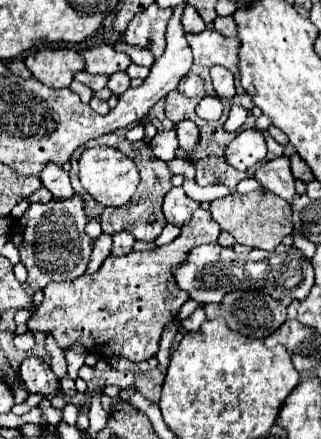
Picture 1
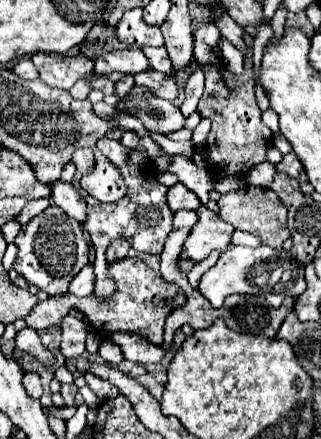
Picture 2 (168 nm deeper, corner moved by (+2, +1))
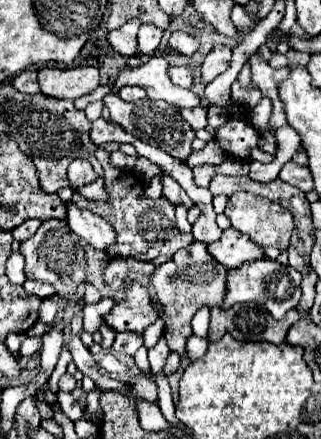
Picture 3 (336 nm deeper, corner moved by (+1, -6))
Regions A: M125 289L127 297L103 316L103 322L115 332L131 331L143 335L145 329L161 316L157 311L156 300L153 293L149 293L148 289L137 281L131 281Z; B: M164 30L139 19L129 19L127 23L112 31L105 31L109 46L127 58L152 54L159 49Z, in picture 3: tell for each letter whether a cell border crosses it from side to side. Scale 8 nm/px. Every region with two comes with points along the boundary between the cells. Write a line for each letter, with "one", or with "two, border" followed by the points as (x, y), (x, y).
A: one
B: two, border (142, 23), (137, 32), (137, 52), (139, 54)

